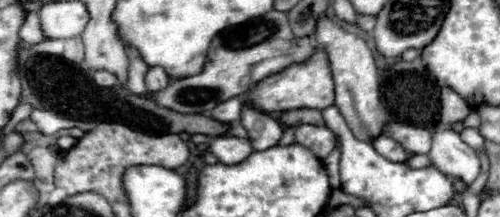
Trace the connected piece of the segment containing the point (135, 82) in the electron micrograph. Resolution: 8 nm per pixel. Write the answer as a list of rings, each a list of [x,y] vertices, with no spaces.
[[[126,48],[126,52],[128,52],[128,58],[130,58],[130,70],[128,70],[128,84],[126,84],[126,88],[132,94],[146,94],[144,78],[146,78],[148,66],[142,62],[142,58],[138,56],[138,52],[134,48]]]

